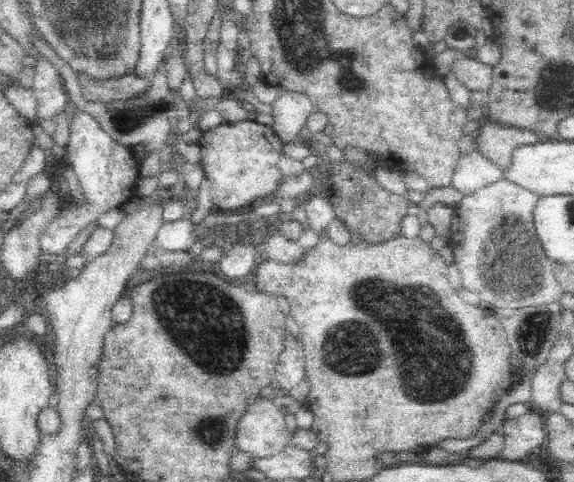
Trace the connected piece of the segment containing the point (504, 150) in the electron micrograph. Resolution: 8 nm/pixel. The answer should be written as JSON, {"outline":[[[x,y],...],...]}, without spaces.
{"outline":[[[485,121],[478,130],[478,149],[503,172],[513,164],[515,150],[521,146],[542,143],[545,139],[535,132]]]}

